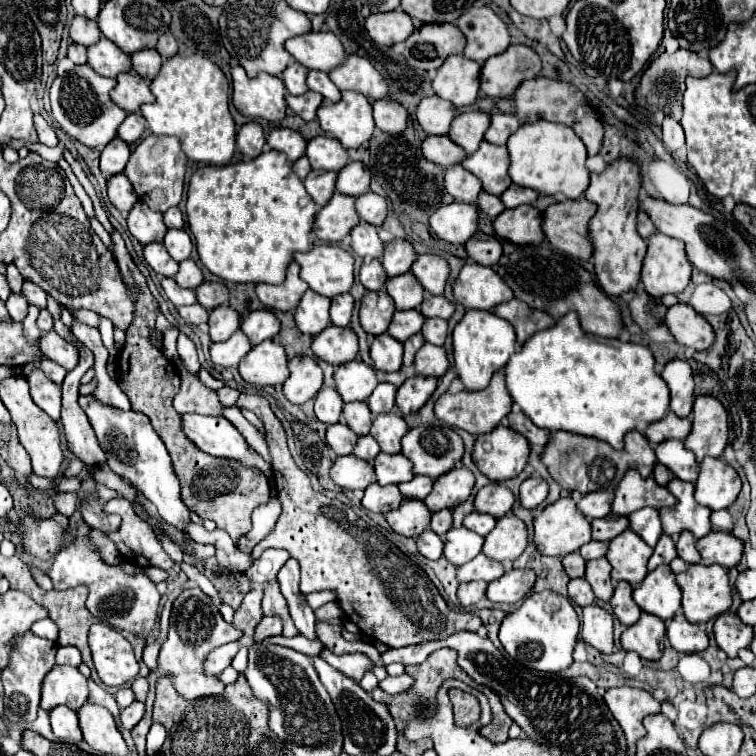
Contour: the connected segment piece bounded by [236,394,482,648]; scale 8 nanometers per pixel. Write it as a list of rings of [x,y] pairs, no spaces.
[[[240,394],[240,400],[236,402],[236,408],[252,410],[266,428],[266,442],[270,444],[272,454],[272,470],[274,470],[274,482],[278,488],[278,498],[282,502],[282,514],[274,526],[274,530],[254,546],[252,558],[260,558],[260,554],[266,548],[284,548],[300,562],[302,568],[302,580],[300,580],[300,592],[320,592],[320,590],[332,590],[336,594],[336,600],[340,608],[346,612],[348,620],[352,620],[362,634],[380,640],[388,648],[404,648],[428,640],[444,640],[456,632],[478,632],[480,618],[470,612],[454,612],[446,606],[444,598],[432,584],[432,580],[426,576],[426,572],[416,566],[406,554],[402,554],[390,540],[386,540],[374,526],[368,526],[362,518],[354,514],[354,510],[346,504],[342,504],[336,498],[320,496],[312,490],[308,476],[296,466],[292,460],[288,446],[286,446],[286,434],[280,424],[280,420],[270,410],[270,404],[260,394]]]

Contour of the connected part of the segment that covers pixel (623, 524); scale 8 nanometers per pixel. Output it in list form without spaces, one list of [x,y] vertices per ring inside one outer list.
[[[606,516],[600,520],[592,520],[592,540],[610,542],[618,534],[622,534],[628,528],[626,516]]]

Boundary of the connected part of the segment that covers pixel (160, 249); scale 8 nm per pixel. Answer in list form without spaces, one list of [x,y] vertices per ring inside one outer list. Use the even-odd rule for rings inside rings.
[[[152,242],[144,246],[144,258],[154,268],[154,272],[162,276],[174,276],[178,272],[178,262],[168,254],[166,246],[162,242]]]

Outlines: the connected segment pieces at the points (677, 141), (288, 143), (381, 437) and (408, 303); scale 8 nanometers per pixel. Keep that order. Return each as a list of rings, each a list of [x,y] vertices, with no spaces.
[[[670,116],[664,118],[664,122],[662,122],[662,142],[678,158],[684,156],[684,148],[686,148],[684,130],[682,130],[682,126],[680,126],[680,122],[676,118],[670,118]]]
[[[276,128],[268,134],[268,146],[274,150],[280,150],[288,156],[290,162],[296,162],[306,152],[306,140],[300,136],[300,132],[290,128]]]
[[[396,412],[378,414],[372,424],[372,438],[380,444],[382,452],[386,454],[398,454],[400,452],[400,440],[408,432],[408,426],[404,418]]]
[[[410,272],[388,278],[386,290],[392,296],[392,300],[396,302],[396,310],[418,310],[418,306],[422,304],[424,290],[420,288],[418,280]]]

